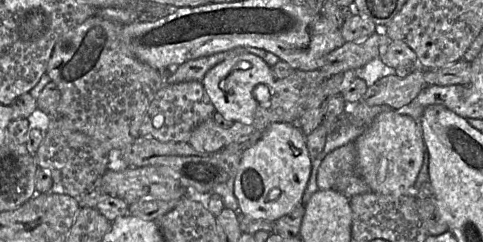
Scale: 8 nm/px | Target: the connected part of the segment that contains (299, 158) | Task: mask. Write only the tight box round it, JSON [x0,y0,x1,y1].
[234,122,312,222]

